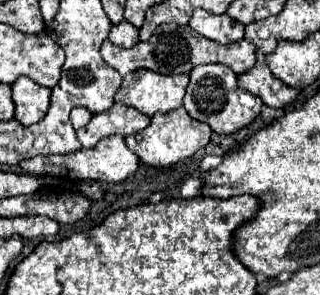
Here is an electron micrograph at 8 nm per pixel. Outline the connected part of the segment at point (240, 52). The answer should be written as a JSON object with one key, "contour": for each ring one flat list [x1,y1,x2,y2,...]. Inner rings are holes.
{"contour":[[161,24,161,26,157,26,157,30,153,32,153,36,147,42,139,42,133,48,119,48,107,40,101,48,101,56,121,76,131,74,141,68,153,70,159,74,189,74,199,64,225,64,235,74,243,74,245,70,255,66,255,50,257,48,247,40,239,40,233,44,219,44,201,34,195,34,189,26]]}

